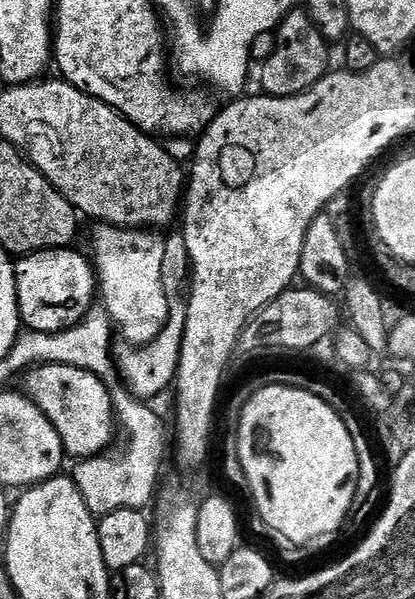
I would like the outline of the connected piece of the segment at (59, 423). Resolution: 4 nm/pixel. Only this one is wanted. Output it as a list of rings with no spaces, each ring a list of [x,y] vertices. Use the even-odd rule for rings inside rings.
[[[61,364],[36,366],[23,377],[23,380],[23,391],[53,424],[69,457],[99,456],[113,447],[118,425],[116,412],[112,409],[112,394],[105,381],[74,366]]]

